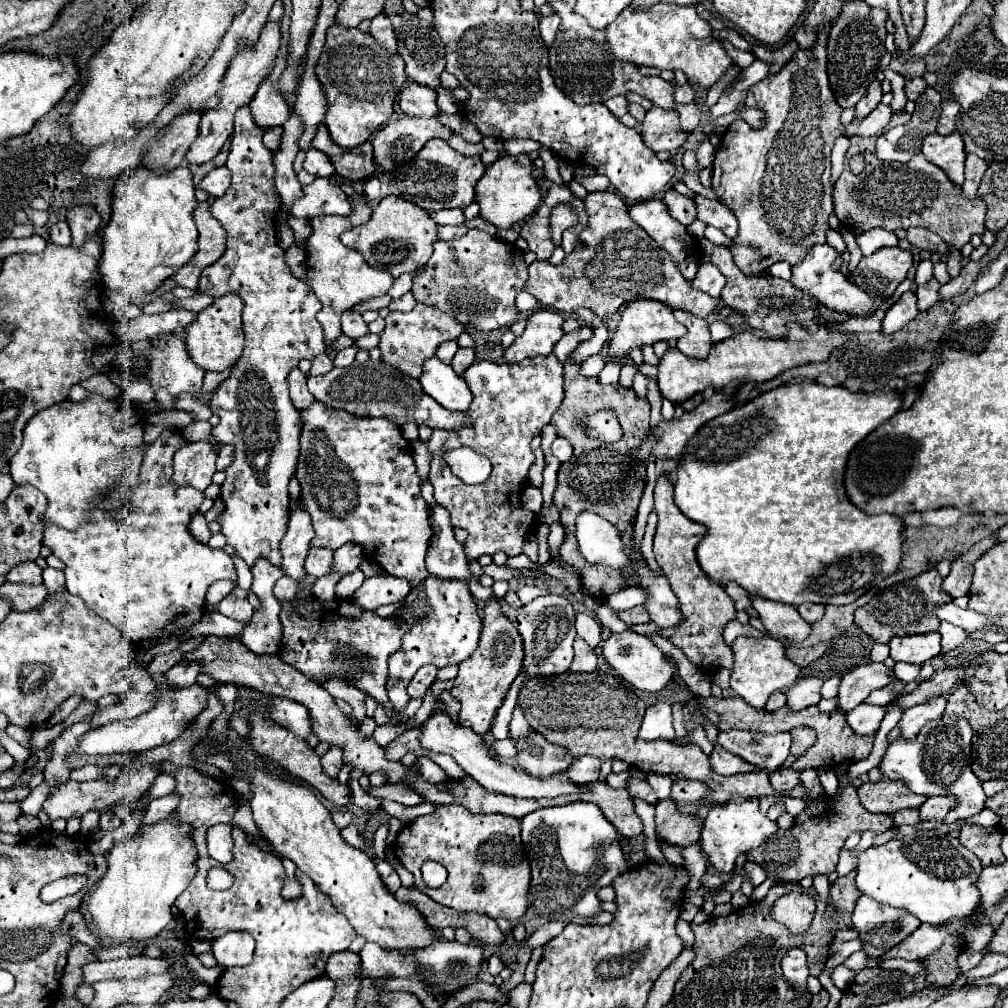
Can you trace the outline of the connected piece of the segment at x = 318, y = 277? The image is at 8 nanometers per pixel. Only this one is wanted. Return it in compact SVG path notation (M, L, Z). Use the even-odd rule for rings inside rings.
M354 200L354 216L356 216L356 222L352 216L318 216L318 218L312 218L310 220L310 226L312 226L312 234L308 238L308 244L306 244L306 250L308 250L308 284L312 286L314 294L318 296L318 300L322 302L322 310L316 314L316 320L322 324L324 328L324 342L326 346L330 348L330 344L342 334L342 328L340 328L340 314L344 310L350 310L354 304L358 302L366 302L366 300L372 300L372 298L380 298L384 294L388 294L388 290L392 288L394 284L394 278L388 276L388 272L384 270L376 270L372 266L366 264L366 260L362 258L360 252L356 250L350 250L346 248L342 242L340 242L340 234L346 232L348 228L352 228L354 224L362 224L366 222L368 214L364 210L362 200Z

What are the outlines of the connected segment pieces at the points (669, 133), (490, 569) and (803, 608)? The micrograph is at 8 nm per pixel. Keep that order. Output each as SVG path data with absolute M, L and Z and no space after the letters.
M656 106L646 112L646 116L640 124L640 132L642 132L644 144L648 148L652 148L654 152L676 150L686 140L686 134L680 132L676 112L656 108Z
M490 564L482 567L483 573L492 576L495 581L504 580L510 582L510 580L524 580L526 576L520 574L518 570L512 570L512 568L506 568L506 566L497 566L496 564Z
M800 604L798 612L806 622L812 624L824 616L824 606L822 604Z

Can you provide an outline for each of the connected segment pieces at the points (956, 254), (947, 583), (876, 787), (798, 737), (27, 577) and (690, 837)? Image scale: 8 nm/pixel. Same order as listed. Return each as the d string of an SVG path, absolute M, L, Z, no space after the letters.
M952 248L950 250L950 254L948 254L948 258L946 258L946 266L948 266L948 274L954 278L954 276L958 276L960 274L960 268L962 268L962 254L960 254L960 250L956 250L956 248Z
M988 536L980 542L976 542L966 554L962 554L960 558L956 558L952 562L952 570L950 574L944 578L942 582L942 588L944 592L950 596L950 598L960 598L960 596L966 596L968 590L970 590L970 582L972 582L972 572L974 572L974 564L976 560L996 544L996 538L994 536Z
M882 778L878 784L862 784L858 788L858 796L862 806L874 814L892 814L902 808L918 808L926 800L926 796L914 794L904 782L894 782L888 778Z
M794 728L794 730L790 730L790 734L792 734L792 748L790 748L788 760L782 764L784 768L790 768L790 764L798 756L802 756L814 744L814 740L816 740L816 732L812 728Z
M24 562L24 564L20 564L20 568L12 568L12 572L8 572L6 580L12 584L26 584L26 586L36 586L36 584L44 582L42 568L38 568L36 562Z
M672 798L656 804L656 836L674 846L692 846L700 838L702 822L694 814L680 814Z

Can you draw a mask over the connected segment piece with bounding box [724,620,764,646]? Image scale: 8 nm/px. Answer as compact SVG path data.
M738 620L728 622L728 626L724 628L724 640L726 640L726 644L728 644L728 646L732 646L732 644L734 644L734 640L736 640L738 636L752 636L752 638L758 638L758 636L764 636L764 634L762 634L762 632L758 632L756 628L752 628L750 624L748 624L748 626L744 626L744 624L740 624Z

